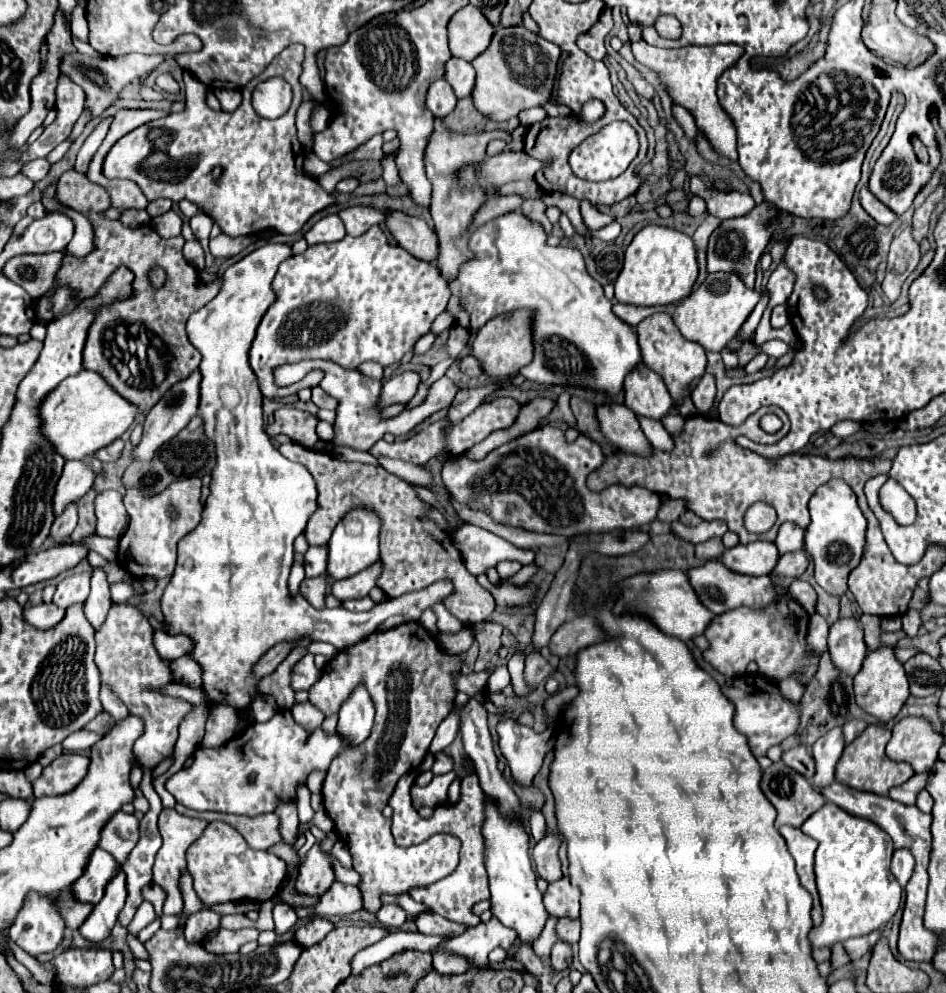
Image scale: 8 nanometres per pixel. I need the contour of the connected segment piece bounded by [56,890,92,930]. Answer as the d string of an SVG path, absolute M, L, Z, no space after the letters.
M62 890L58 894L58 900L56 900L64 920L66 920L66 926L76 930L82 926L82 922L88 918L88 914L92 912L92 904L78 904L74 900L74 896L70 894L70 890Z

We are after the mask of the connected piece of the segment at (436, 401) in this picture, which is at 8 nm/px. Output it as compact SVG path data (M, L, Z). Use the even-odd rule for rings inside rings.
M302 360L298 364L284 364L280 368L276 368L276 384L278 386L288 386L298 382L305 376L305 371L322 370L324 378L320 382L320 388L326 390L330 396L338 398L338 408L336 408L336 422L334 422L334 430L336 430L336 440L332 442L334 446L350 446L356 450L368 450L370 446L374 446L386 432L394 434L394 436L404 436L408 434L416 424L420 424L424 418L428 418L434 410L442 410L442 408L450 408L456 392L460 390L456 386L456 382L452 382L450 378L440 378L436 384L432 384L428 398L424 404L420 404L418 408L412 410L402 410L396 418L390 420L380 420L380 414L374 412L374 404L380 396L380 380L368 378L364 374L360 374L358 370L346 370L342 366L328 360Z

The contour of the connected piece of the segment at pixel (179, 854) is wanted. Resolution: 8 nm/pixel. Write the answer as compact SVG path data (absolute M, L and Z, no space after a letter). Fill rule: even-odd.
M162 810L160 818L158 818L158 828L162 834L162 848L156 854L156 864L154 864L154 884L162 886L168 894L166 904L164 904L164 914L172 914L180 918L180 926L186 924L186 916L184 916L184 902L182 902L182 894L178 890L178 878L180 878L180 870L186 866L186 850L192 842L196 842L200 838L200 834L204 832L204 828L208 826L208 822L204 820L196 820L196 818L186 818L180 816L176 810Z

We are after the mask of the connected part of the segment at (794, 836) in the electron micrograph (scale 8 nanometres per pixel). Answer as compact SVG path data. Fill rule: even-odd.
M780 828L780 834L784 836L788 850L792 854L792 858L796 860L796 872L800 878L800 884L810 892L810 896L814 898L814 906L812 906L812 922L814 926L818 926L822 922L822 908L820 908L820 898L816 892L816 884L814 884L814 852L816 852L816 840L806 836L800 828Z

